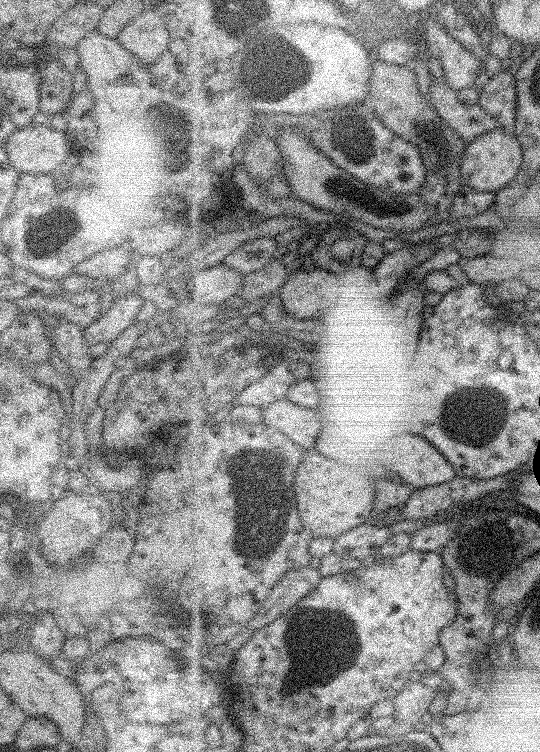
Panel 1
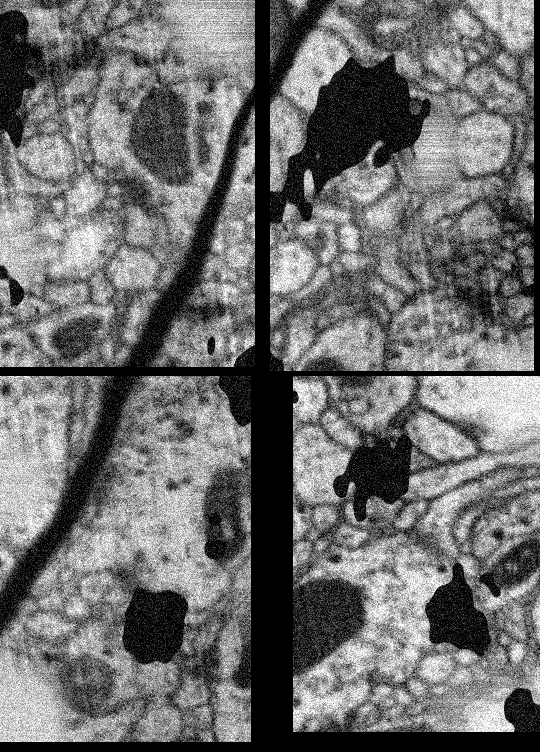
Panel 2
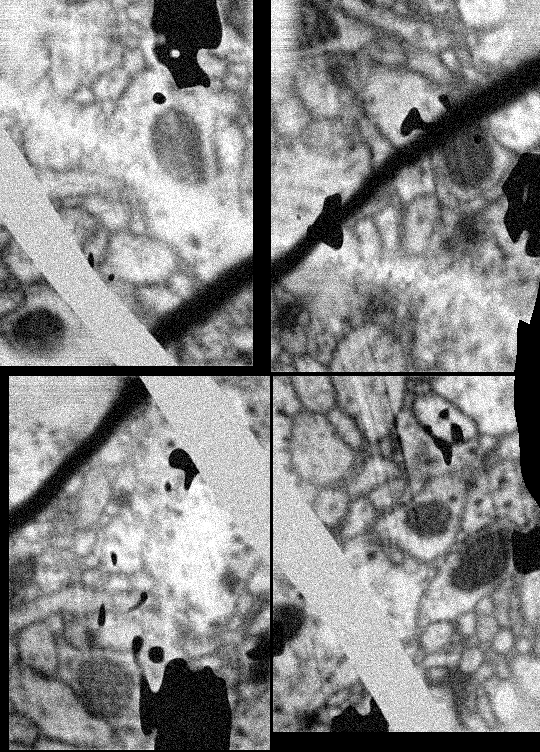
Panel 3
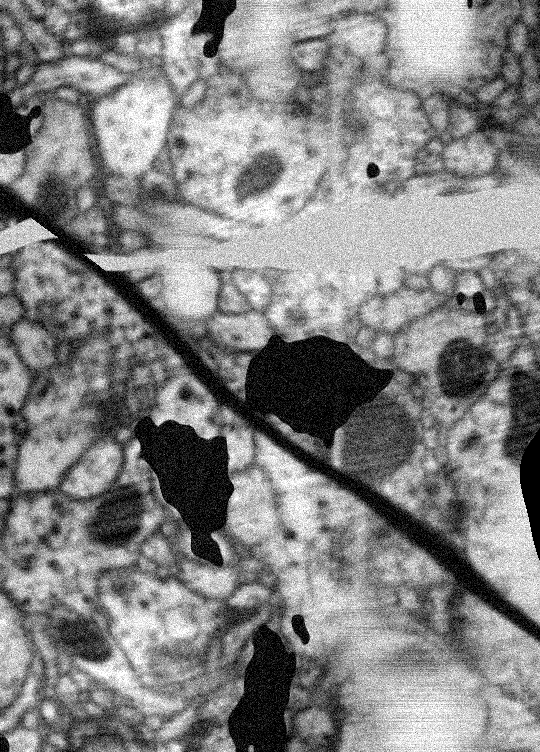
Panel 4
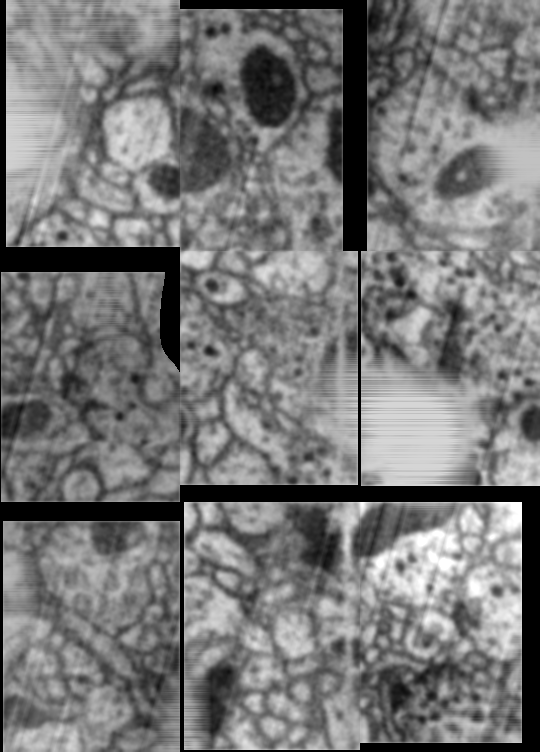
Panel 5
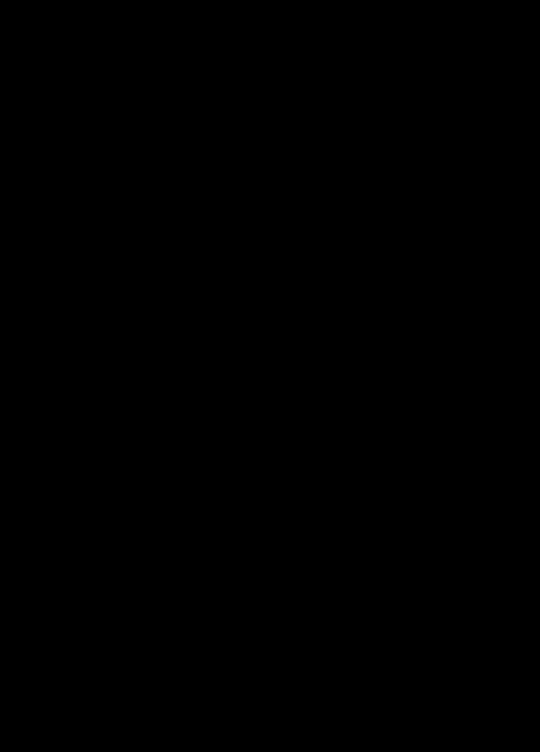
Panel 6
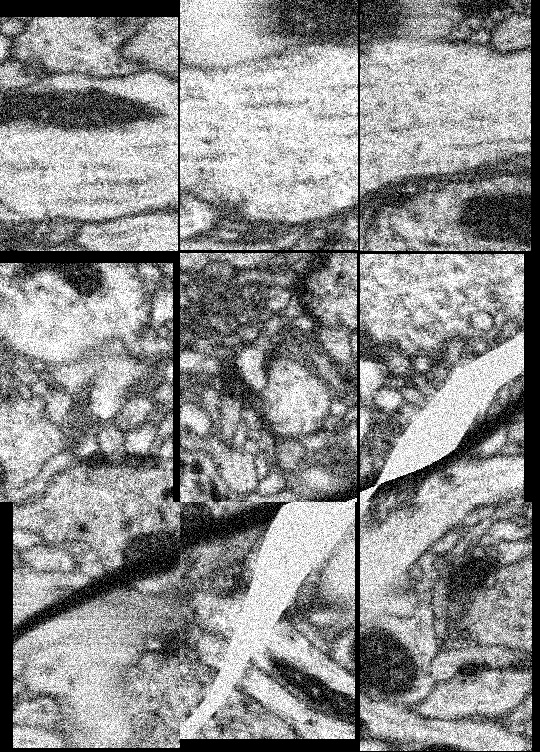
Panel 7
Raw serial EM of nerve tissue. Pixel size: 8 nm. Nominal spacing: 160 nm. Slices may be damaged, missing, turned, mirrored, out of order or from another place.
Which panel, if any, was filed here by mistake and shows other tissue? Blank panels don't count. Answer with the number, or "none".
7

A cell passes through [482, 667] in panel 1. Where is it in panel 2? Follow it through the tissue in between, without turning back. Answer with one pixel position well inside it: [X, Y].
[539, 511]

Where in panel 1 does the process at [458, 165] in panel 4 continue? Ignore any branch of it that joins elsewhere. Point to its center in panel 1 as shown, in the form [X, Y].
[34, 148]

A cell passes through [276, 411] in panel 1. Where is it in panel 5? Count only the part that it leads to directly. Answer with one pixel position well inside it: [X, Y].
[209, 441]

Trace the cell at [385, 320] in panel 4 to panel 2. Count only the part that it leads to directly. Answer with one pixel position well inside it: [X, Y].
[133, 269]

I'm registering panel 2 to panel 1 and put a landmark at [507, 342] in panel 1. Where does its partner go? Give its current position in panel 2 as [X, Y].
[490, 331]

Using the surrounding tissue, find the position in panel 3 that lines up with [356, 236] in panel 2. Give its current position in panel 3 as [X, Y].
[392, 230]

